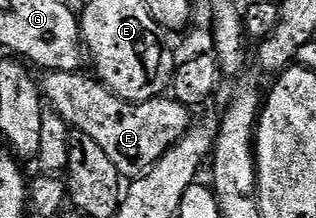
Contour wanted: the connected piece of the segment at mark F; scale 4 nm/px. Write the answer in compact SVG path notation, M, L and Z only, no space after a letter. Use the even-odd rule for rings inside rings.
M62 71L45 73L40 82L45 101L68 126L94 138L118 170L121 179L142 178L180 137L178 127L184 118L178 113L178 100L159 96L148 101L128 102L95 77L88 78L84 75L80 72Z

